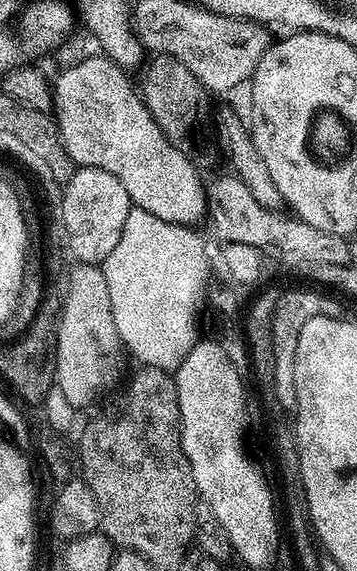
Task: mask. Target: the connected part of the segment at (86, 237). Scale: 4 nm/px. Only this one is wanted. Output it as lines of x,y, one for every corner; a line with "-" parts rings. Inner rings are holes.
77,167
63,190
62,222
68,248
77,263
100,266
116,248
133,202
124,184
102,168

